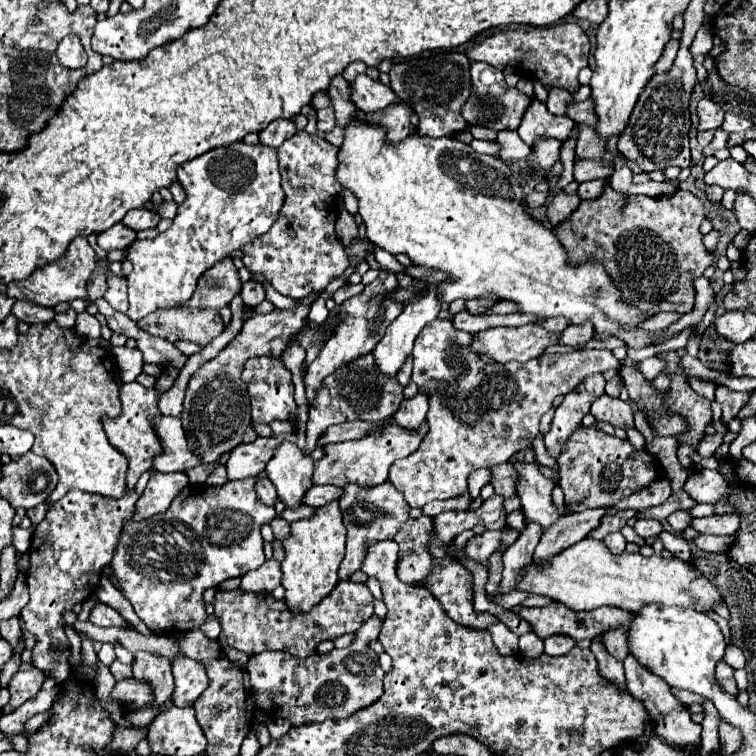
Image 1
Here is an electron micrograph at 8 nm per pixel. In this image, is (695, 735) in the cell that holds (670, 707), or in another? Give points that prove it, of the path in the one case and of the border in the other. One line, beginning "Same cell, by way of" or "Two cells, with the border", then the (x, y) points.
Same cell, by way of (676, 710), (687, 726)

